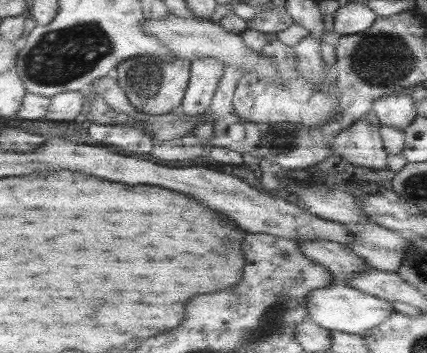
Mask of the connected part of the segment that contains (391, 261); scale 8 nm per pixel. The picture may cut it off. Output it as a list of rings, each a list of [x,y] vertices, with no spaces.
[[[374,222],[359,227],[350,226],[353,242],[348,248],[357,253],[363,263],[383,272],[397,272],[403,267],[411,250],[411,241],[405,234],[391,231]]]

